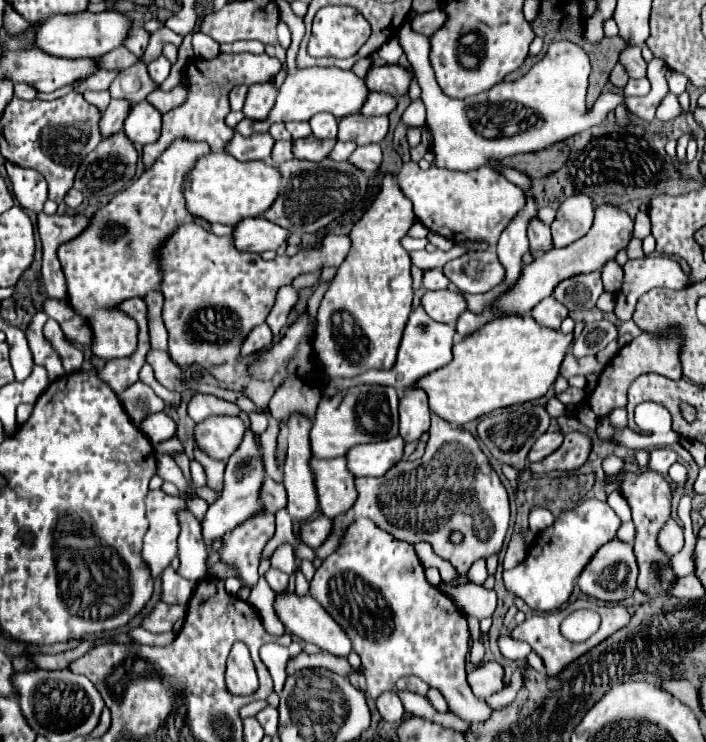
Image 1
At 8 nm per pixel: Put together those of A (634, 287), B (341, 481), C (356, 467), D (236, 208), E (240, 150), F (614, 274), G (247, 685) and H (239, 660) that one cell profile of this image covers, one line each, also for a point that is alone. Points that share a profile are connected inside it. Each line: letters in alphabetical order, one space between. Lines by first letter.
A
B
C
D
E
F
G H

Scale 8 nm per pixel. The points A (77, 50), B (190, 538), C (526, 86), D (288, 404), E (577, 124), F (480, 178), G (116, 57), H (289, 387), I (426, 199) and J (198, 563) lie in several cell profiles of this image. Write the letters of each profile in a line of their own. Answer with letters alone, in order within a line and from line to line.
A
B J
C E
D H
F I
G

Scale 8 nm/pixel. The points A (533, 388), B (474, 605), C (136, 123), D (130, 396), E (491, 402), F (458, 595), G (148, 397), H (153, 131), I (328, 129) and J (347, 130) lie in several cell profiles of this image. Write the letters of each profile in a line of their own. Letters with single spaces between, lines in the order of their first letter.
A E
B F
C H
D G
I
J

